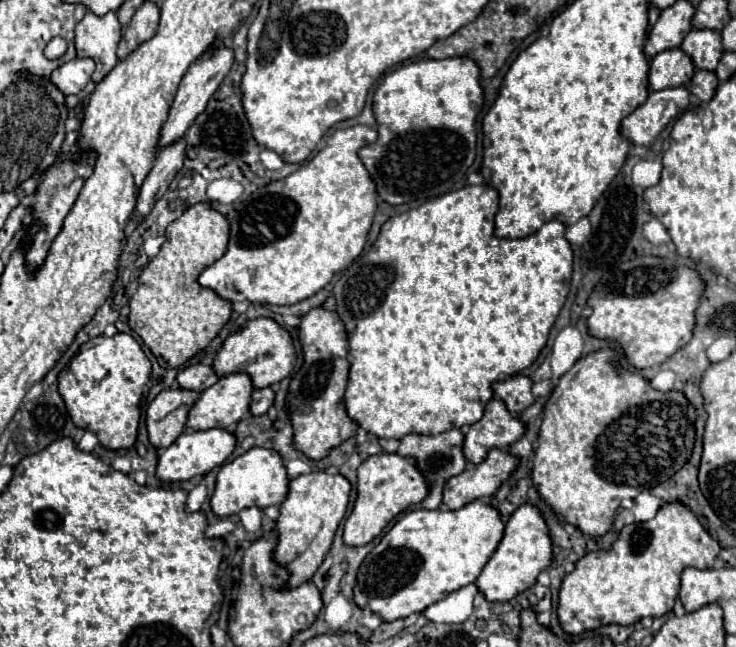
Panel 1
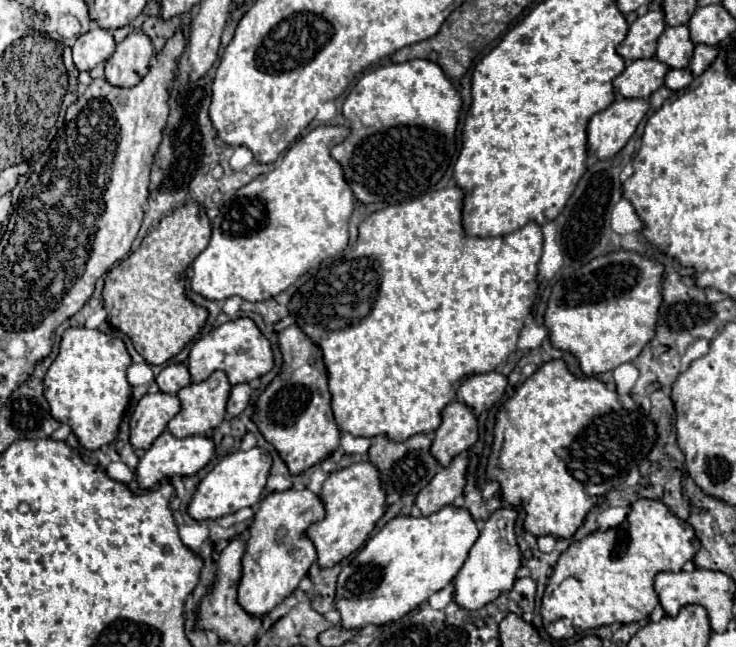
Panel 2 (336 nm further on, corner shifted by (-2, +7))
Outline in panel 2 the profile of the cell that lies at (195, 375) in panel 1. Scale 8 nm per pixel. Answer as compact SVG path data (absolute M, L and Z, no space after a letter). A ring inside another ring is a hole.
M170 364L158 374L156 384L166 394L178 394L178 390L182 390L184 386L190 386L192 380L190 380L190 372L184 364Z

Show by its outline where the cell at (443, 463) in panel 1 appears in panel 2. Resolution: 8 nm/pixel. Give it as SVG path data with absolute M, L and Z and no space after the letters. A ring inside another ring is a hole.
M416 434L410 440L394 442L388 436L374 436L370 446L370 462L378 466L382 488L388 496L406 496L418 494L440 470L438 460L430 452L432 438L428 434Z

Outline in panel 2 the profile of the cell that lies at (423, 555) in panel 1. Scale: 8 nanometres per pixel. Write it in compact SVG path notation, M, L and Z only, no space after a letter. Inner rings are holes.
M452 504L430 516L392 518L338 576L336 610L342 616L342 628L388 624L426 602L456 578L478 536L472 514Z

